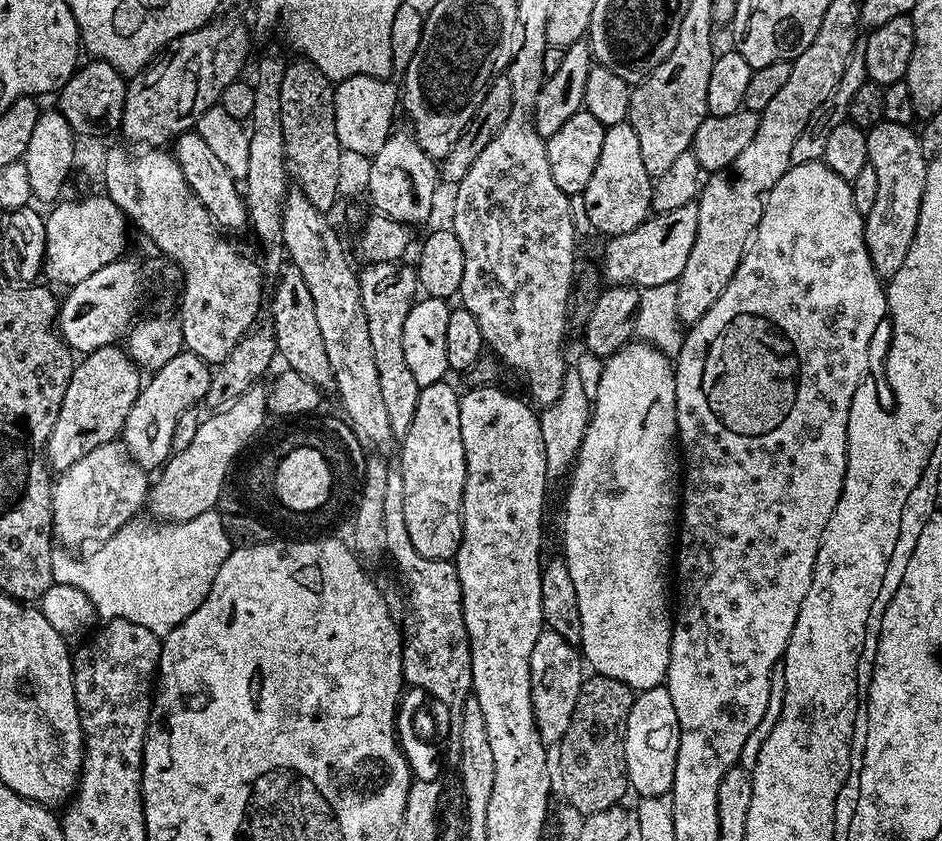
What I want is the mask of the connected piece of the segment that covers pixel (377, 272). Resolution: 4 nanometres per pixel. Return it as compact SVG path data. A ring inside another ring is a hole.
M400 262L368 264L359 273L363 310L366 312L367 330L374 351L378 382L381 383L381 397L385 402L391 434L398 442L404 440L409 430L420 393L414 374L407 367L402 347L402 329L405 326L406 314L415 303L419 291L419 280L416 279L413 267L402 265L403 263Z

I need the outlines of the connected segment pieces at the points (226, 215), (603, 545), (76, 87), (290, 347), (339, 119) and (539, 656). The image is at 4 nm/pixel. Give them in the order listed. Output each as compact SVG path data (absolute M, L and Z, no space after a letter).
M195 130L182 133L176 137L170 151L182 166L182 178L186 178L190 190L200 199L202 206L217 225L229 233L240 232L243 228L245 231L249 227L248 206L244 202L241 185L230 174L230 170L226 170L225 164L210 151L210 146L203 140L202 134Z
M629 342L625 344L624 347L617 350L615 354L607 357L607 359L603 361L603 364L605 368L600 372L600 381L596 384L596 390L594 388L594 403L591 405L591 423L585 430L585 437L582 438L581 448L576 456L574 467L570 472L570 479L572 478L572 481L568 484L568 499L564 502L564 548L568 551L568 553L566 553L566 559L570 566L570 578L574 578L576 589L578 590L578 611L582 614L582 638L580 639L579 647L582 649L583 659L590 665L593 673L601 676L609 676L610 678L618 678L618 682L622 682L634 690L643 690L665 683L666 658L670 654L670 642L672 641L672 621L674 616L671 611L667 612L667 610L664 609L664 581L668 578L667 574L664 573L664 568L671 569L674 564L674 513L682 504L681 491L679 489L672 491L672 448L674 452L674 364L669 356L657 352L654 346L650 346L643 342Z
M89 59L64 84L58 93L58 109L69 122L77 137L104 136L116 132L122 122L129 81L108 60Z
M285 266L280 269L276 282L276 289L273 292L271 289L270 292L270 304L272 300L272 317L270 317L270 323L272 325L272 333L276 339L276 350L279 359L281 361L284 359L288 363L285 365L291 371L302 374L302 378L314 382L321 390L335 389L334 369L330 367L330 357L326 354L326 342L322 338L322 329L318 327L318 317L314 311L314 298L310 295L310 289L306 287L306 278L302 278L302 270Z
M366 74L352 75L335 85L334 120L342 150L373 157L394 130L394 114L398 112L400 92L392 80Z
M547 630L540 632L538 642L534 642L534 650L530 654L530 694L534 706L534 722L544 745L559 745L566 730L570 730L570 718L574 718L574 706L585 679L586 664L577 645L566 642L562 634Z

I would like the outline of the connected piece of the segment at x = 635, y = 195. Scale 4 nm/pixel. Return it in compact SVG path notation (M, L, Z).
M623 122L605 127L598 166L594 166L594 174L590 174L590 182L582 194L586 202L586 218L590 218L593 229L597 233L605 232L605 237L611 238L634 230L647 220L652 207L653 179L642 163L642 150L634 126Z

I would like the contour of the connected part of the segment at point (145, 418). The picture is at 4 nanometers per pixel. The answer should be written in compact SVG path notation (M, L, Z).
M182 350L166 366L155 369L141 387L124 423L122 443L132 460L145 470L159 469L172 455L174 426L187 408L196 408L207 397L213 369L198 354Z

